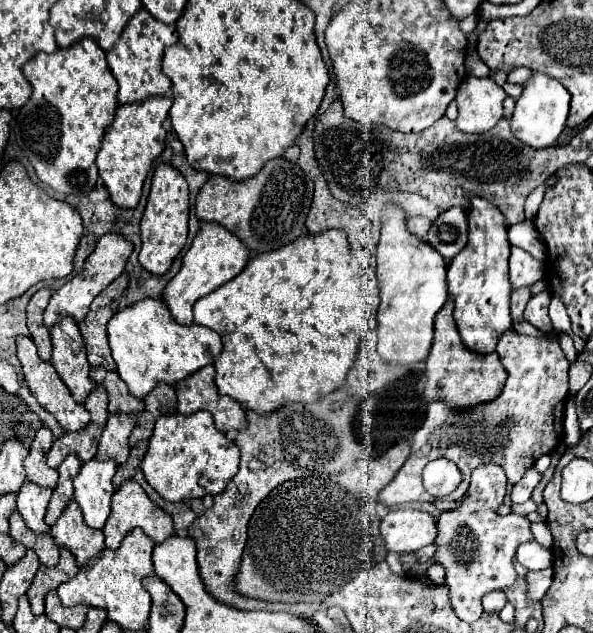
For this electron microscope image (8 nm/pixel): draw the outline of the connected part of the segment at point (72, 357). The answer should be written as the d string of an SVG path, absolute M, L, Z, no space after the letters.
M66 317L50 329L50 335L54 343L50 363L70 389L74 401L84 403L90 391L94 389L94 383L88 377L90 363L86 359L84 341L76 321L72 321L72 317Z

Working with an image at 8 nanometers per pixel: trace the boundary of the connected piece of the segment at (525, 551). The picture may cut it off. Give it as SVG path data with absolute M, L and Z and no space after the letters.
M532 541L532 543L524 543L522 547L518 547L516 561L524 565L526 569L544 569L552 565L552 553L544 549L540 543Z

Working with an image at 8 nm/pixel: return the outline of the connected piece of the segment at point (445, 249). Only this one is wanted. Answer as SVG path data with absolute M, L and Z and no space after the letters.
M450 207L432 223L426 241L450 261L468 243L468 215L464 207Z

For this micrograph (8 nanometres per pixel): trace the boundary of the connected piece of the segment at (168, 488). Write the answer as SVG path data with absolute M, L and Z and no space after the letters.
M198 411L194 415L176 413L160 417L156 421L150 447L140 467L144 471L146 481L156 489L160 497L168 501L182 501L222 493L236 475L238 463L238 447L214 427L214 419L212 415L208 415L208 411Z

